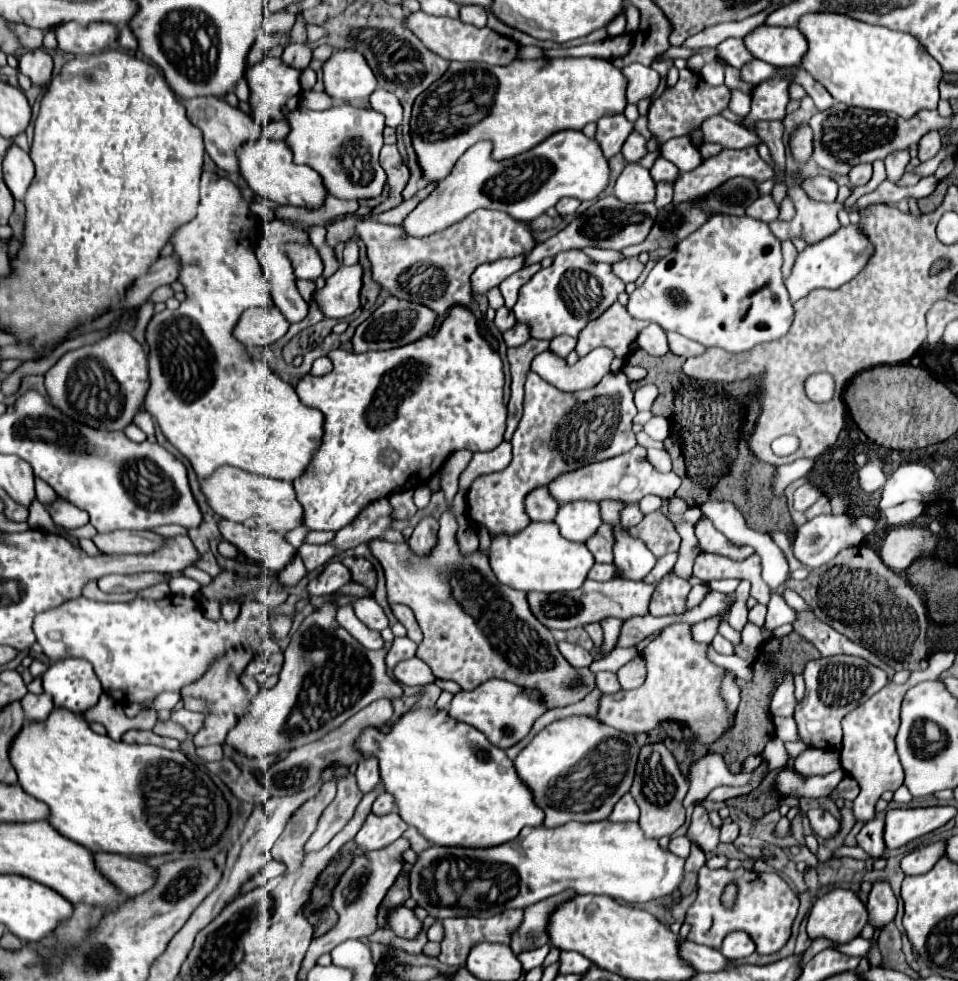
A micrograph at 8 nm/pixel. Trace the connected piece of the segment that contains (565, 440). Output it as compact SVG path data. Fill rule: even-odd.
M528 373L524 391L524 413L510 441L510 465L502 471L476 477L466 495L470 519L476 525L486 525L490 535L518 533L518 529L530 523L524 511L524 497L530 489L548 485L558 473L622 455L636 445L632 419L638 411L624 373L608 373L598 387L582 393L558 393L536 373Z

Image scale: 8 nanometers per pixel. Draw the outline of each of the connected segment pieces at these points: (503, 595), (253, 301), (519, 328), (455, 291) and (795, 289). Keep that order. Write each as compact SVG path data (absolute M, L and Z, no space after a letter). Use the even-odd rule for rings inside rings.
M470 451L454 453L442 475L442 491L449 504L440 517L438 545L430 553L416 555L406 541L388 543L372 539L368 543L370 553L384 567L388 601L408 605L414 611L424 633L416 655L430 665L434 677L456 681L466 691L476 689L492 677L504 679L536 689L546 709L578 703L596 689L596 675L588 667L574 669L566 663L552 633L530 613L526 593L500 583L488 565L486 553L480 549L470 555L460 553L456 543L458 523L450 512L450 503L458 491L458 477L470 459Z
M202 173L202 181L200 181L200 207L198 213L192 221L184 223L174 235L172 235L172 243L174 243L174 253L180 257L182 261L182 273L178 277L178 281L182 281L182 285L186 287L188 293L188 303L190 305L180 305L176 311L170 313L162 313L164 321L150 321L146 327L146 343L148 343L148 367L150 367L150 391L144 399L144 409L156 419L156 423L160 425L160 431L164 433L164 437L190 461L192 469L196 471L198 477L208 477L210 473L214 473L214 469L218 469L220 465L234 465L240 467L244 471L256 473L256 475L264 475L264 477L272 477L272 479L282 479L282 481L294 481L298 477L298 473L306 471L308 463L312 461L314 451L318 449L320 441L322 441L322 423L324 417L322 413L314 413L310 407L302 405L302 401L298 399L294 387L290 383L284 383L278 375L274 375L272 369L268 369L268 365L264 361L248 361L242 355L242 345L240 341L234 339L232 329L238 323L238 317L242 315L242 311L246 311L248 307L262 307L262 305L272 305L272 297L268 291L266 281L262 279L260 273L260 263L252 251L252 235L258 231L256 229L256 221L252 217L252 213L248 211L246 203L240 197L238 187L226 179L226 177L218 177L216 173Z
M516 321L516 325L504 333L504 341L506 341L508 347L518 347L518 345L526 343L528 339L530 339L530 327L528 327L528 323Z
M478 209L462 221L422 239L406 235L400 225L386 225L378 221L342 219L328 227L330 247L334 247L334 241L350 241L356 237L364 241L370 253L374 281L378 281L394 297L428 305L438 315L446 315L456 305L472 305L474 297L470 289L470 275L478 265L502 257L516 257L534 249L534 239L526 223L490 209Z
M848 225L848 227L840 227L834 235L814 243L814 245L806 245L804 251L798 253L794 267L788 275L786 289L790 293L792 301L798 301L800 297L808 295L812 289L838 289L844 283L848 283L850 279L854 279L860 269L866 265L866 259L870 259L870 241L866 241L866 237L862 237L862 231L858 229L858 225Z

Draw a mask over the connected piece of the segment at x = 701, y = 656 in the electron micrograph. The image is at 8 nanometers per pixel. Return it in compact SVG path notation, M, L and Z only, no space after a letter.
M672 623L664 627L642 653L648 667L644 685L632 691L604 695L598 719L624 733L650 731L660 721L676 721L688 725L692 733L698 735L700 743L714 743L726 729L730 729L730 725L734 725L734 717L728 719L726 705L718 693L726 669L710 663L706 649L708 645L698 645L690 637L688 623Z

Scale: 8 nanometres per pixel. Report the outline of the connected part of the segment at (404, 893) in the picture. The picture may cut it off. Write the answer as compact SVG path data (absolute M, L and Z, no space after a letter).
M404 863L402 867L402 873L398 875L396 883L390 887L388 895L384 897L384 901L380 905L377 915L377 921L379 927L384 927L384 915L390 907L396 907L396 905L402 905L408 897L410 897L410 891L408 891L408 873L410 873L410 865Z

